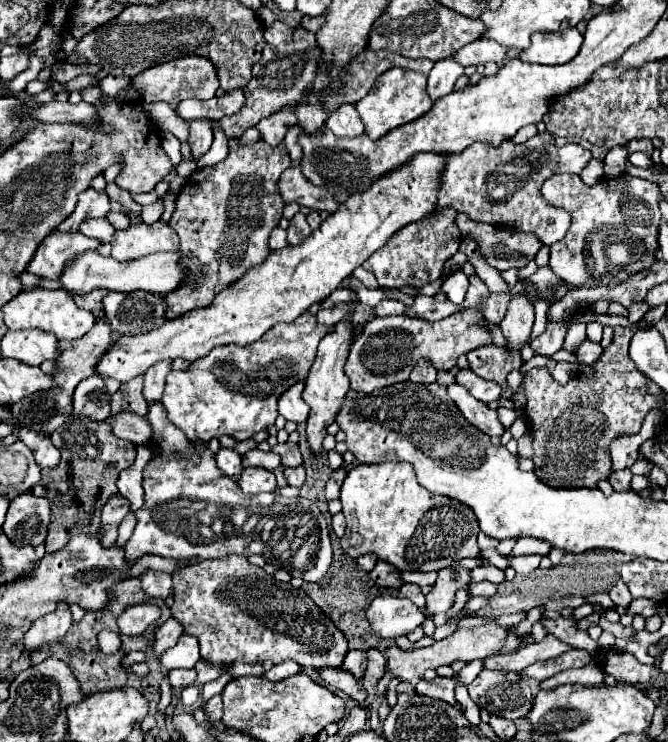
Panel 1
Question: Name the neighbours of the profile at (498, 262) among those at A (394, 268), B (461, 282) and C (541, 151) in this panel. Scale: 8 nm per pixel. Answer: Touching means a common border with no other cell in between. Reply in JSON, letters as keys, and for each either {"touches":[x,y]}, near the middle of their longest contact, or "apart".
{"A":{"touches":[458,226]},"B":"apart","C":{"touches":[502,226]}}

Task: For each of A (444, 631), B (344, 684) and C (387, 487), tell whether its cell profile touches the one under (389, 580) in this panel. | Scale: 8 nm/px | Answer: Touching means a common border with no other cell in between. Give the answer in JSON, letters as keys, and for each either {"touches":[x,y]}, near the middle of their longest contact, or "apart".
{"A":"apart","B":"apart","C":{"touches":[390,564]}}

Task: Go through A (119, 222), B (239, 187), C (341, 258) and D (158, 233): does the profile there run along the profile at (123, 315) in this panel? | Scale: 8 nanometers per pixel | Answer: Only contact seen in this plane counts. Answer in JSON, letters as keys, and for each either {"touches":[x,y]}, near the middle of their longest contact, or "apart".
{"A":"apart","B":{"touches":[165,308]},"C":{"touches":[144,330]},"D":"apart"}

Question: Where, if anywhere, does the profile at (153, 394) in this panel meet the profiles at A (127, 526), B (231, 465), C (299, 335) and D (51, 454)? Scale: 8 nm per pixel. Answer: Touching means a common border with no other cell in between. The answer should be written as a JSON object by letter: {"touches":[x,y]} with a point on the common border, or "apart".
{"A":"apart","B":"apart","C":{"touches":[165,383]},"D":"apart"}

